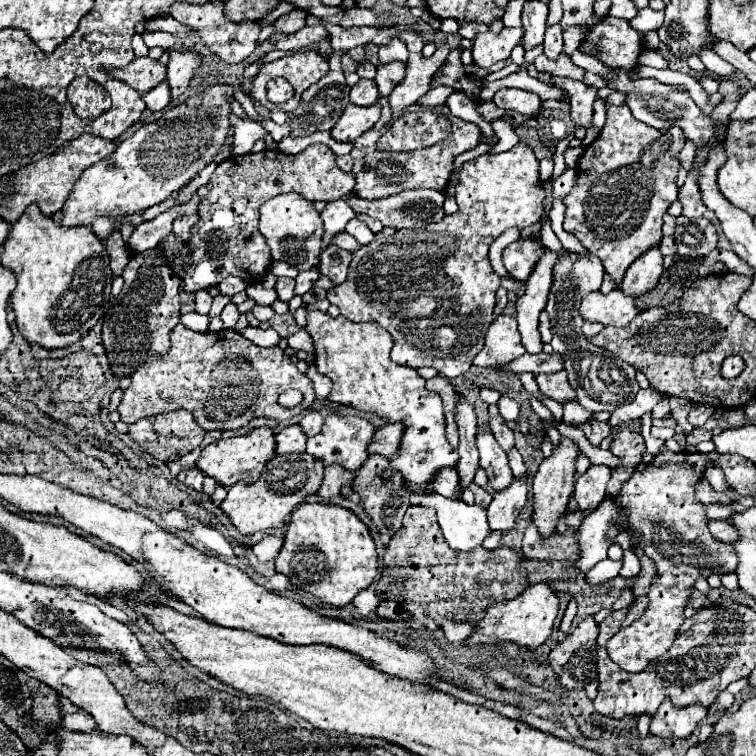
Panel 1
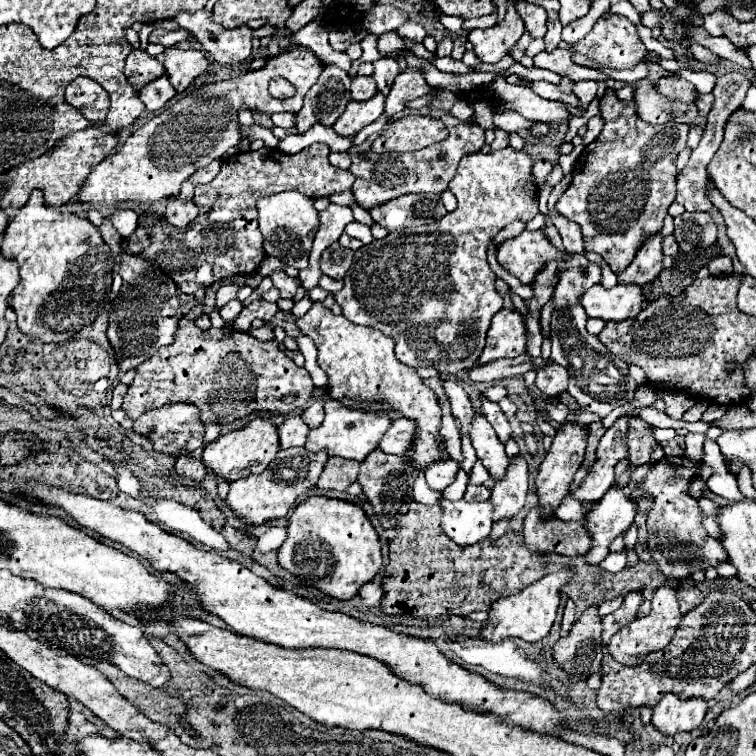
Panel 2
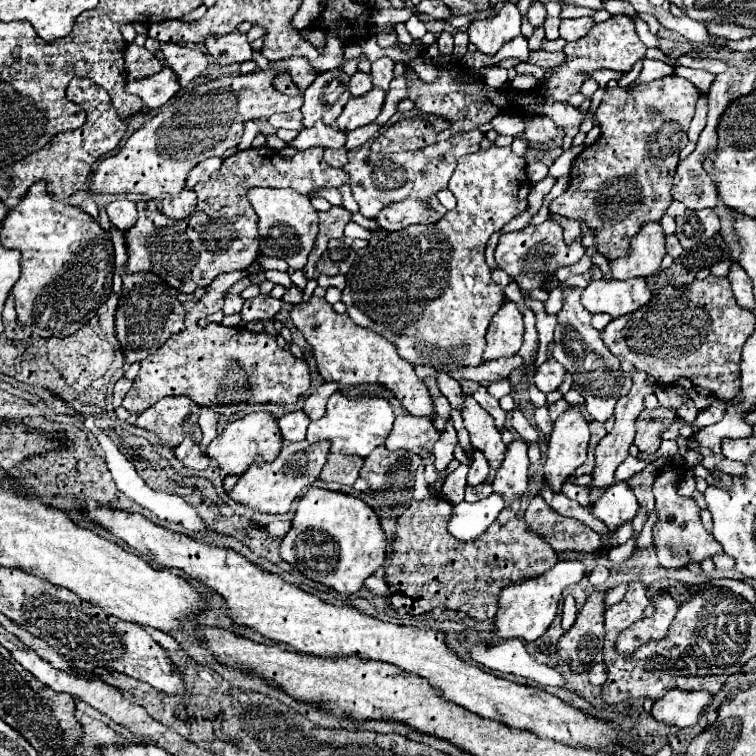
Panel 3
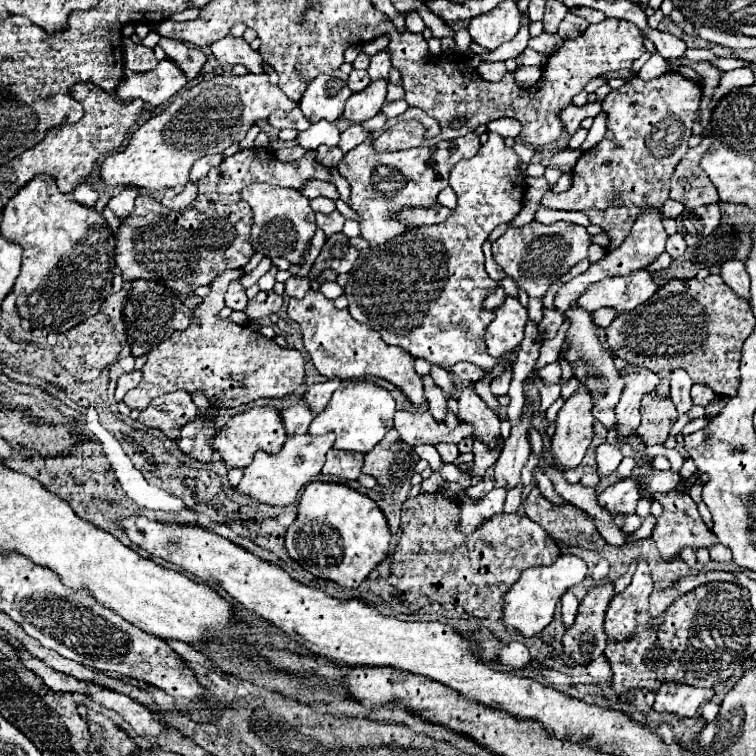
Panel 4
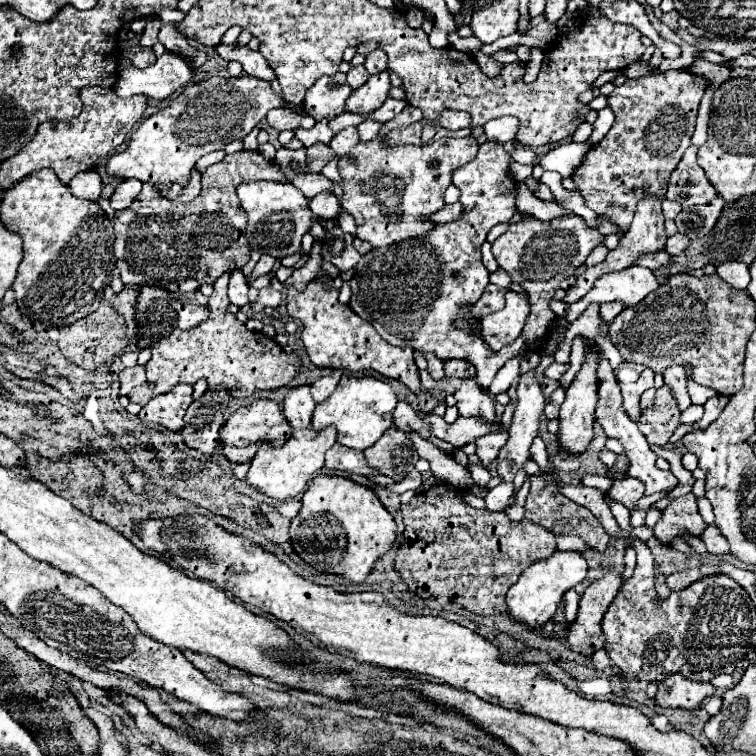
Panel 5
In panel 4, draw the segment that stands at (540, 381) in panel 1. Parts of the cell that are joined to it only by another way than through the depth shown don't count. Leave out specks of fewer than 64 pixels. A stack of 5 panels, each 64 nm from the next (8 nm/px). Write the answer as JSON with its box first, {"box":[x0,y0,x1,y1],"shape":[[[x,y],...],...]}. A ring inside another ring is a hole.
{"box":[538,362,562,384],"shape":[[[552,362],[552,364],[544,366],[544,368],[540,368],[538,374],[540,374],[540,378],[542,378],[546,384],[556,384],[556,382],[560,382],[560,378],[562,378],[560,364],[558,364],[558,362]]]}

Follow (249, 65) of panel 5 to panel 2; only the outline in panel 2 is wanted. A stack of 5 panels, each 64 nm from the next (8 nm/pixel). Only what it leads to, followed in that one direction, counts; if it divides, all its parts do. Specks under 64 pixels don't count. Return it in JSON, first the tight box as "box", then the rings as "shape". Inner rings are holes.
{"box":[176,12,252,66],"shape":[[[196,12],[196,14],[180,14],[176,16],[176,22],[192,32],[196,40],[202,44],[202,48],[222,66],[230,64],[242,64],[252,54],[252,30],[248,26],[238,26],[234,30],[220,28],[218,24],[212,24],[210,12]]]}

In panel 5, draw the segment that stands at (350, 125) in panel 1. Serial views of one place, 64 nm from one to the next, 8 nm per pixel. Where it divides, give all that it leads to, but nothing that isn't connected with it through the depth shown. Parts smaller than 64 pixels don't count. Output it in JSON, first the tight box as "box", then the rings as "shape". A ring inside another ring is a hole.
{"box":[346,70,392,114],"shape":[[[388,70],[372,74],[364,86],[356,88],[350,94],[346,110],[360,112],[360,114],[372,112],[372,110],[376,110],[376,108],[380,108],[384,104],[384,100],[388,98],[390,88],[392,86],[390,86],[390,72]]]}

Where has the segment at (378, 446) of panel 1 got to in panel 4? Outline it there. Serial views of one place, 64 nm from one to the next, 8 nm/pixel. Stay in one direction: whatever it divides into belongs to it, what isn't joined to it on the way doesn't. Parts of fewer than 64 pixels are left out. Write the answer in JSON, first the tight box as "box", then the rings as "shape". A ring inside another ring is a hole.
{"box":[394,410,474,444],"shape":[[[396,410],[394,428],[406,444],[460,444],[464,438],[474,436],[474,426],[468,422],[460,422],[454,430],[450,430],[444,422],[434,420],[430,412],[410,412]]]}

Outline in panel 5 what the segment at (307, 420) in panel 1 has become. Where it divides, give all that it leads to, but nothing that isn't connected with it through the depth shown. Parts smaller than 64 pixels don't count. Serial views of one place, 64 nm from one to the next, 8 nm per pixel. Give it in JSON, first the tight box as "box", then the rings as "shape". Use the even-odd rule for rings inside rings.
{"box":[312,370,342,402],"shape":[[[332,370],[332,374],[318,378],[312,384],[312,398],[314,398],[314,402],[324,402],[334,392],[336,384],[340,382],[340,376],[342,376],[340,370]]]}

